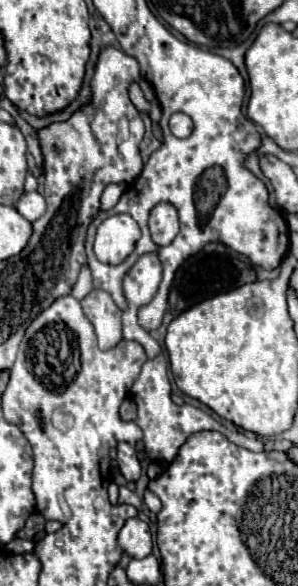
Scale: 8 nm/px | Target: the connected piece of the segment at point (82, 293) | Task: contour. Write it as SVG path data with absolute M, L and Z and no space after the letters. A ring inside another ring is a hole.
M83 264L83 268L81 268L81 272L79 272L79 278L77 278L77 282L75 282L71 294L73 294L77 300L83 300L91 290L93 290L93 284L91 284L91 272L89 272L89 266Z

